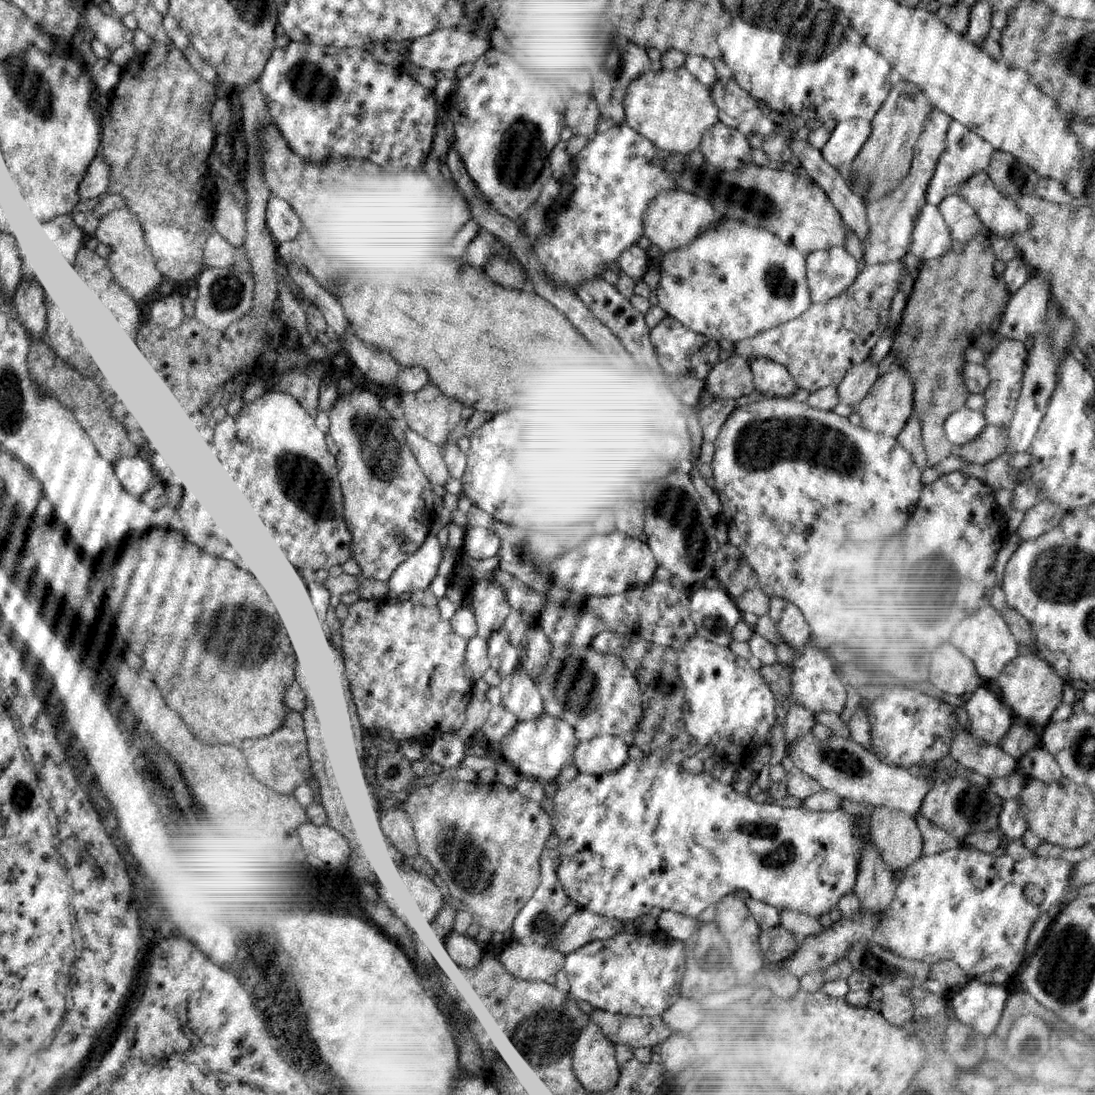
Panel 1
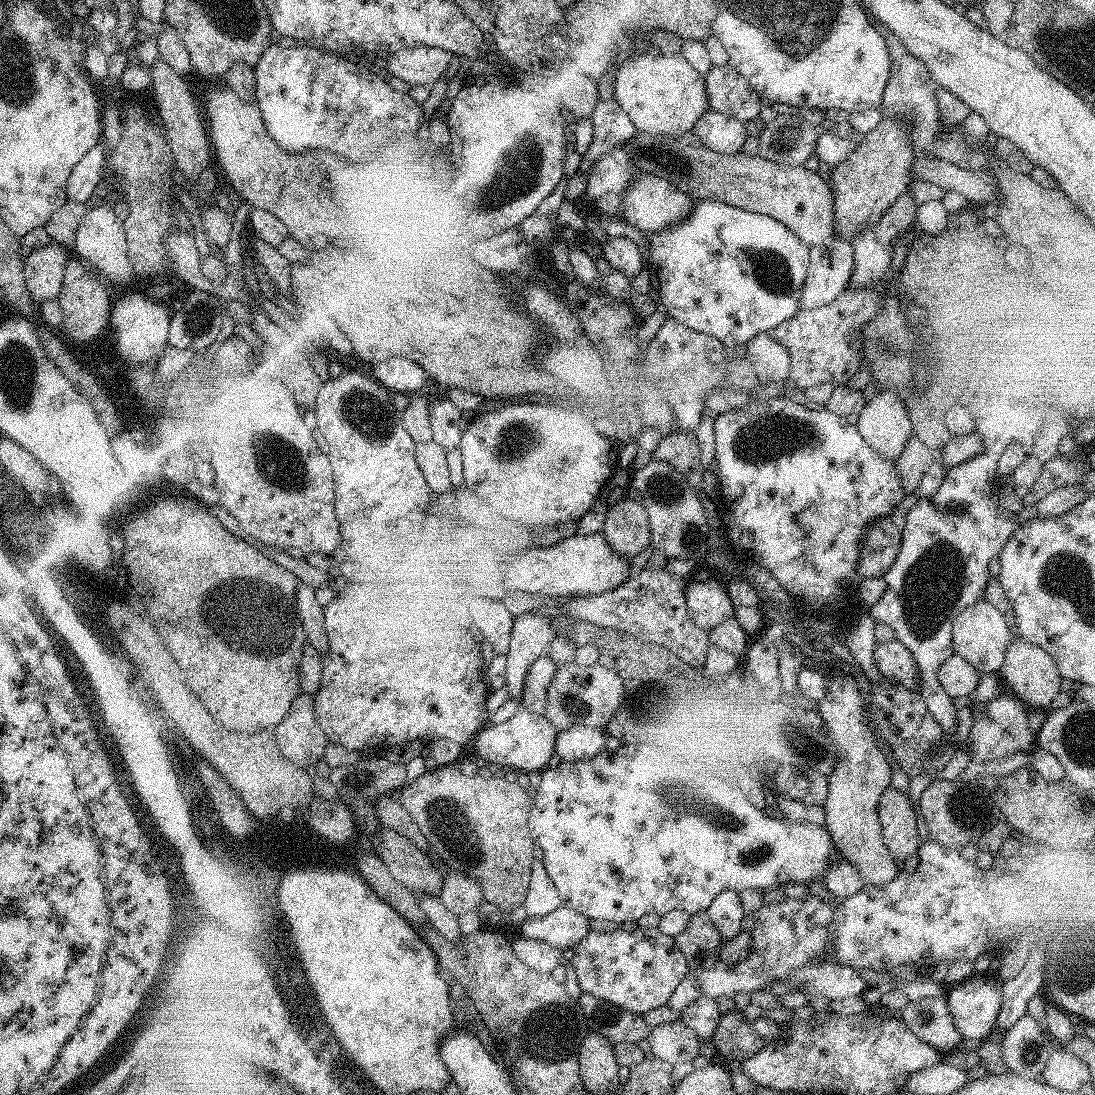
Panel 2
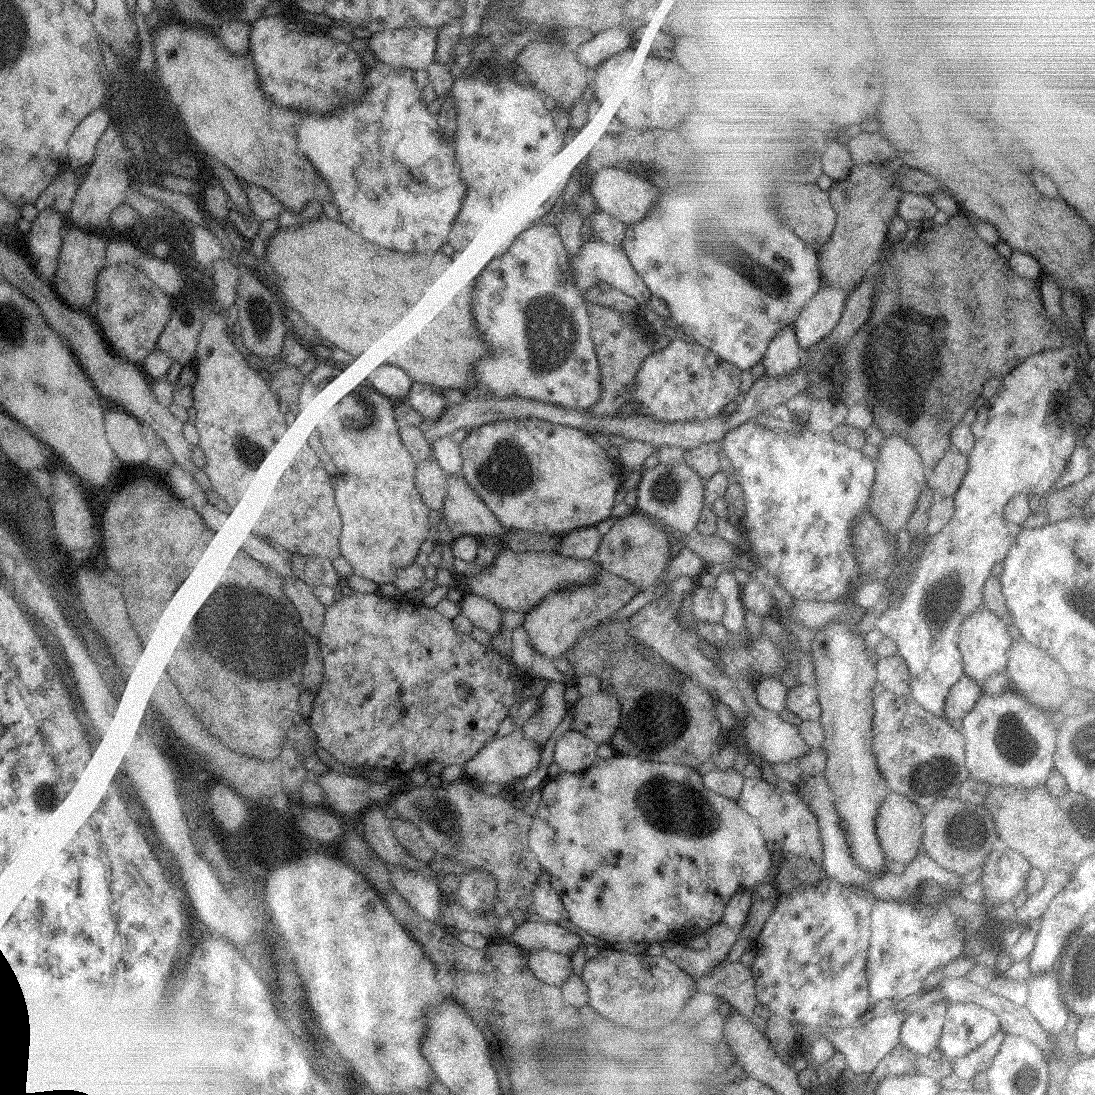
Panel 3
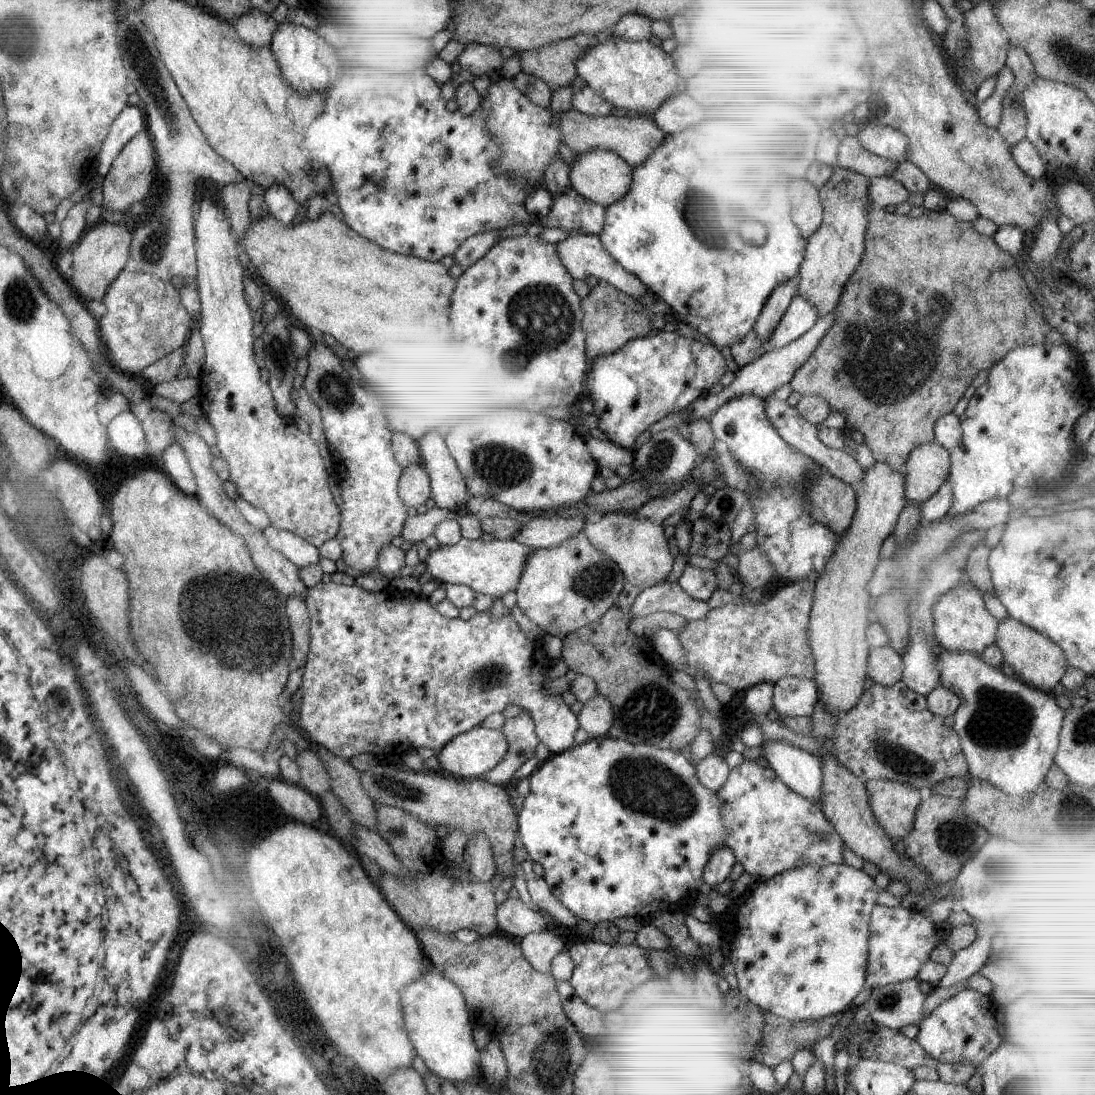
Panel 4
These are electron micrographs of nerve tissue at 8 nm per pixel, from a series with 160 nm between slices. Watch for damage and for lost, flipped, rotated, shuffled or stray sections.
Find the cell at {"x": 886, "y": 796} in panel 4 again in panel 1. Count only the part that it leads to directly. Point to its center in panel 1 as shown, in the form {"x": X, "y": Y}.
{"x": 895, "y": 833}

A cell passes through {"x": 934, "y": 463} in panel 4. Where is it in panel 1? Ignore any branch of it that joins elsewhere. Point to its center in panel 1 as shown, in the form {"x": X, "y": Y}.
{"x": 991, "y": 444}

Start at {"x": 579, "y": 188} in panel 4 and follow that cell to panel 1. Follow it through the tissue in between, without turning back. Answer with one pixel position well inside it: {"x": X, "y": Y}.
{"x": 674, "y": 219}

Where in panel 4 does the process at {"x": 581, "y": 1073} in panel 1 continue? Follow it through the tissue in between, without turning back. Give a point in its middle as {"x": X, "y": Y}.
{"x": 595, "y": 1086}

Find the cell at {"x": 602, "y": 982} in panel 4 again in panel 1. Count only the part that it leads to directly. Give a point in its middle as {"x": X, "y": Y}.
{"x": 639, "y": 975}

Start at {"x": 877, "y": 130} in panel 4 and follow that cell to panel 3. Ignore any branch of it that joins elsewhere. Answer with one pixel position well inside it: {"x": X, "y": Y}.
{"x": 873, "y": 148}

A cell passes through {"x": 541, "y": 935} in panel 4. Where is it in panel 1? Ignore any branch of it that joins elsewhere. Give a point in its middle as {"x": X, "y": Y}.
{"x": 529, "y": 962}

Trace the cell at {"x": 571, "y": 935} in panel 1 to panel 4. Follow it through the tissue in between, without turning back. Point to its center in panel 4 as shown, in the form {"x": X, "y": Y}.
{"x": 515, "y": 920}

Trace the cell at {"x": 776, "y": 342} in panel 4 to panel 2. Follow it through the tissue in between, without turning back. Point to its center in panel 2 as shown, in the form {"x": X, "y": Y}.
{"x": 831, "y": 266}

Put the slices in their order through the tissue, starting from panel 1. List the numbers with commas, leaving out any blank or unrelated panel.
1, 2, 3, 4

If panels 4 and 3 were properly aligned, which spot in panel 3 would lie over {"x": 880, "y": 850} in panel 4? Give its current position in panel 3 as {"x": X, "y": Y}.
{"x": 890, "y": 858}

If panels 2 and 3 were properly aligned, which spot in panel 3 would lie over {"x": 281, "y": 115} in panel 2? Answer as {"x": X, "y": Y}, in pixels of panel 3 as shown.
{"x": 272, "y": 94}

